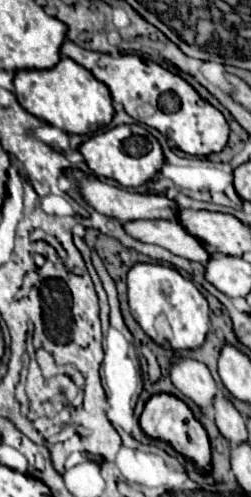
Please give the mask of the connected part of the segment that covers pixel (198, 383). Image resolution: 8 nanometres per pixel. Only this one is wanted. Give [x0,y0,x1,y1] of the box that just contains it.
[171,358,217,412]

